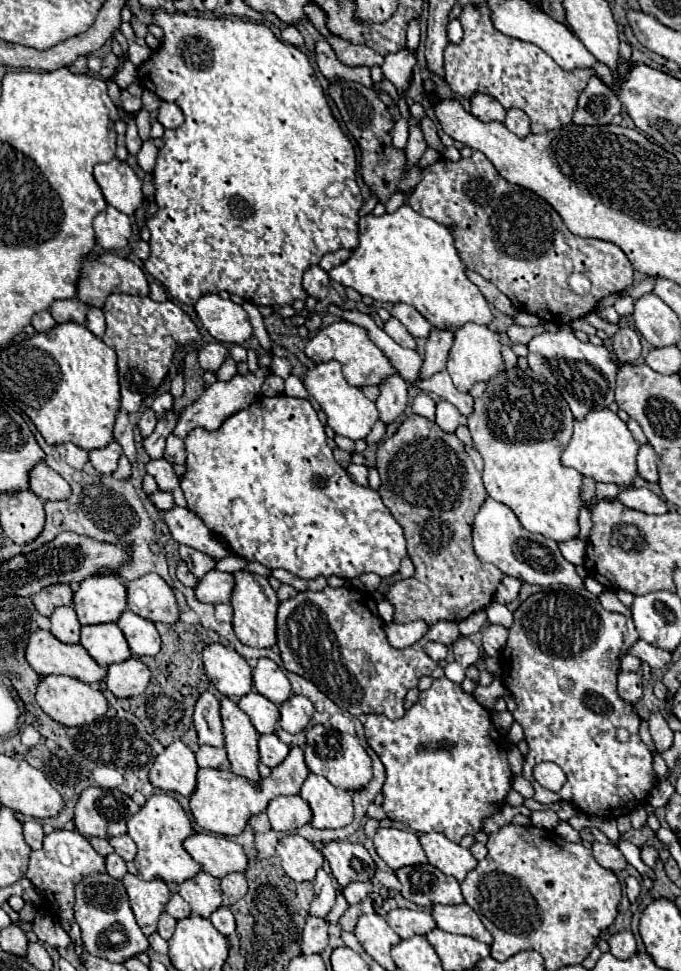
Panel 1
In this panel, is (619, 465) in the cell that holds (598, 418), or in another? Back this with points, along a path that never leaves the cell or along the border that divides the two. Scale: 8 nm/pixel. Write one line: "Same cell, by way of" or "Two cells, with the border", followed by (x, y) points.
Same cell, by way of (610, 442)

